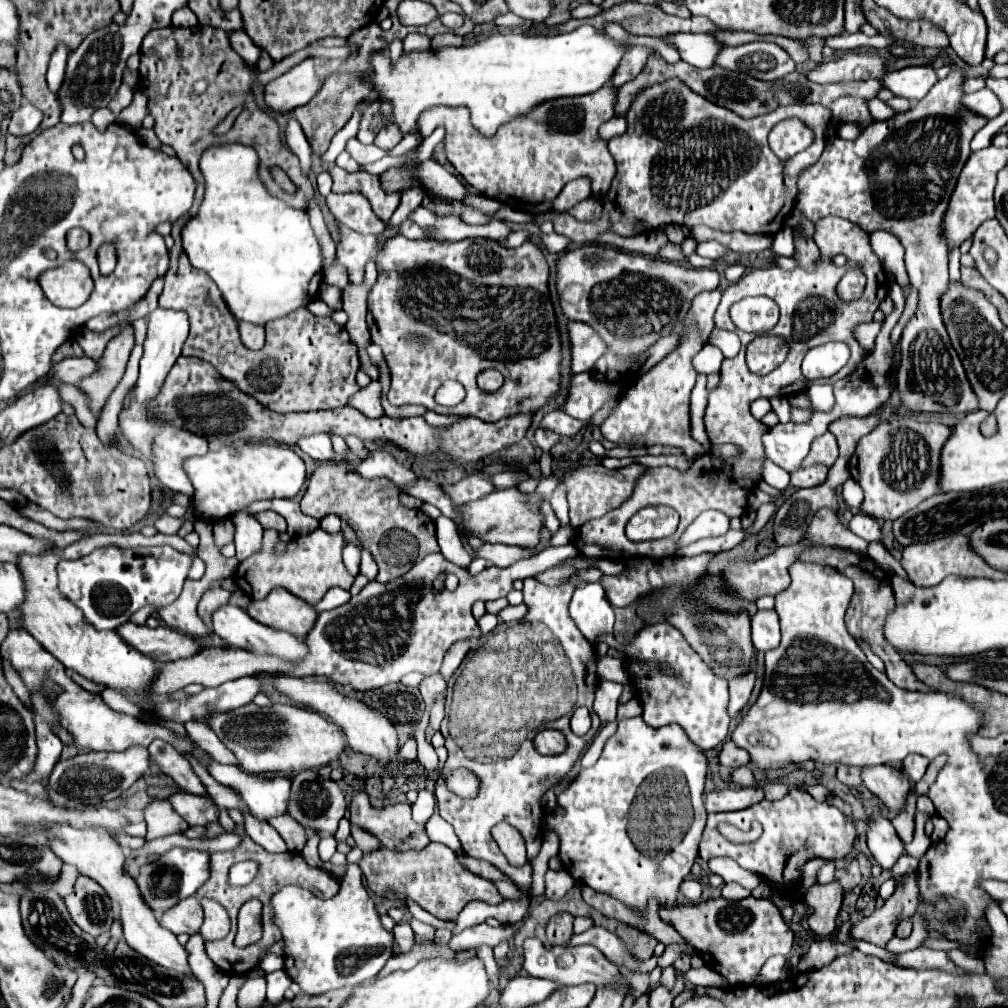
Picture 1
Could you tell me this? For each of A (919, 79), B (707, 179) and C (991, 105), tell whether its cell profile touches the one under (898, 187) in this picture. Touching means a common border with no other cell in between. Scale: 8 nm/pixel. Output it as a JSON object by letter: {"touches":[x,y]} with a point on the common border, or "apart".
{"A":{"touches":[926,92]},"B":{"touches":[803,169]},"C":{"touches":[970,111]}}

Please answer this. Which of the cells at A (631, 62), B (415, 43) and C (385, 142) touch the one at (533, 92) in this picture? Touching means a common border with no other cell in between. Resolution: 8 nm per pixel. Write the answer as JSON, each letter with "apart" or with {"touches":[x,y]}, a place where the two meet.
{"A":{"touches":[617,65]},"B":{"touches":[416,51]},"C":{"touches":[387,125]}}

